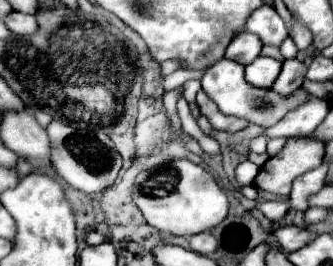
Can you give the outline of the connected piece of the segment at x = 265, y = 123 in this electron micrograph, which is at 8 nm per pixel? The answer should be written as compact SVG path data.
M220 59L206 71L206 75L202 77L202 89L218 105L218 109L222 113L246 119L246 121L260 125L260 127L272 127L290 109L296 109L296 105L302 105L302 101L306 101L306 97L310 97L310 93L304 87L290 93L290 97L282 97L282 95L274 93L272 89L258 89L244 79L244 65L230 61L230 59Z

